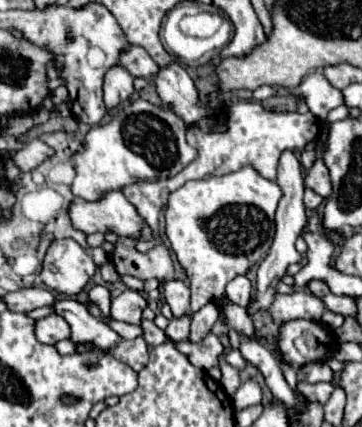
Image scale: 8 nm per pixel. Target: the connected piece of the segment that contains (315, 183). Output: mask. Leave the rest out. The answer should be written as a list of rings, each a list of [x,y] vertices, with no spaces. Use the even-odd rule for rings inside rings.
[[[322,143],[322,145],[316,149],[316,161],[314,161],[312,169],[306,173],[304,183],[306,183],[306,187],[314,189],[318,195],[322,195],[324,199],[328,199],[330,193],[332,193],[332,181],[330,181],[328,167],[324,165],[324,159],[322,159],[322,153],[324,153],[324,151],[326,151],[326,145]]]

